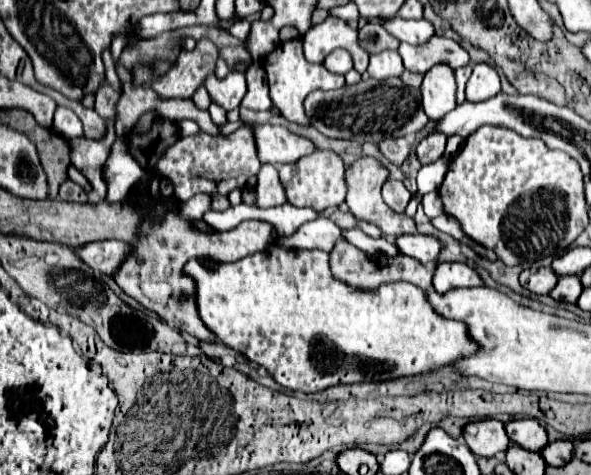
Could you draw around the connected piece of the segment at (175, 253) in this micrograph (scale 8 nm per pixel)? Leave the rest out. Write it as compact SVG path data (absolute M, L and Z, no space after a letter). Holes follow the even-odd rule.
M163 181L159 185L159 197L149 197L149 193L141 195L139 191L131 191L127 195L127 203L137 205L137 211L143 215L143 221L139 223L137 241L131 243L131 253L125 263L113 273L115 283L133 299L137 299L145 309L155 311L165 323L175 325L179 331L187 331L195 335L199 341L209 341L211 331L203 327L203 321L199 319L197 305L195 305L195 281L187 275L183 275L183 265L191 257L203 257L203 259L221 259L221 261L237 261L245 255L263 251L273 241L273 225L267 221L243 221L237 229L219 233L219 231L199 231L195 227L197 221L203 219L203 213L209 211L209 197L207 195L195 195L189 201L179 201L177 211L167 211L163 217L157 217L151 213L159 203L173 201L173 185L169 181ZM147 285L159 285L159 299L149 297Z

